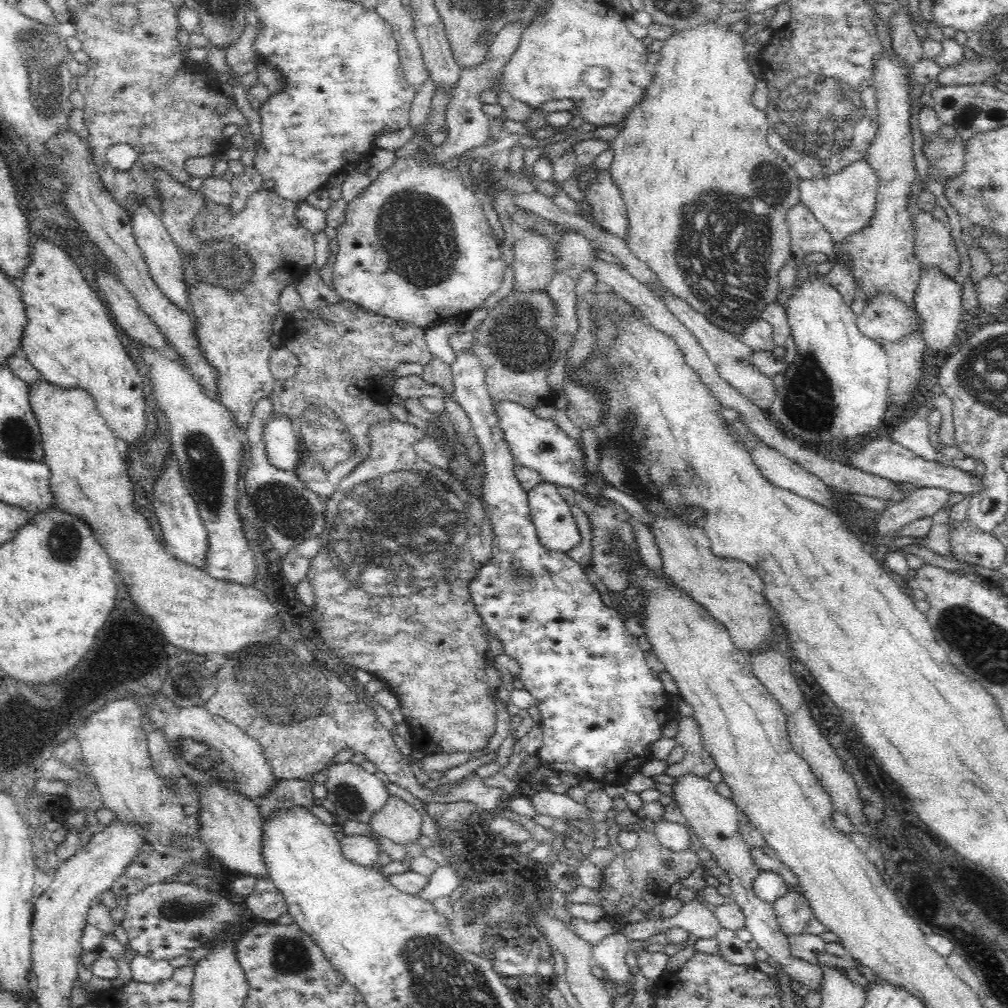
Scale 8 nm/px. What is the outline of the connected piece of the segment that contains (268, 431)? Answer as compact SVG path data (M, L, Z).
M272 414L263 430L267 459L278 470L294 472L299 463L297 438L290 420L284 415Z

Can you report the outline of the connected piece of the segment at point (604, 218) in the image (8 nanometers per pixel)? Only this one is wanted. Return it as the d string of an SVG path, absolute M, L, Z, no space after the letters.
M600 170L596 180L585 190L585 204L591 206L593 218L607 233L615 237L628 236L628 219L626 219L626 203L620 189L608 170Z

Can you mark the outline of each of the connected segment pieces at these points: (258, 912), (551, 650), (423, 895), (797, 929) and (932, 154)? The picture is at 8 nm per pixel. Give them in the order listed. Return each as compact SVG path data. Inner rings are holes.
M256 878L254 892L245 898L245 905L258 920L276 920L287 914L287 903L284 895L270 878Z
M472 349L457 352L456 360L451 364L451 369L454 385L453 395L448 394L448 392L446 392L442 386L438 386L438 384L426 382L421 374L410 374L399 377L398 382L394 383L393 391L402 399L435 397L446 402L450 396L453 396L455 402L461 406L466 412L468 419L470 419L470 426L475 433L477 443L483 452L484 475L479 500L483 502L487 510L487 516L490 517L491 520L492 532L495 536L493 541L494 553L492 558L482 565L482 568L478 570L478 574L470 581L468 589L470 591L471 601L474 603L475 609L483 618L483 621L487 624L491 632L500 638L500 642L502 642L505 648L505 654L516 660L520 669L517 678L522 681L523 688L534 697L535 705L538 710L540 710L541 720L539 721L539 726L542 728L542 746L540 746L540 749L536 754L540 761L540 765L546 766L557 772L574 772L574 774L588 776L588 779L602 780L604 784L621 786L630 774L636 772L638 766L642 766L646 760L651 760L650 754L644 754L644 752L648 752L648 746L654 744L656 740L662 737L662 729L669 722L668 712L672 712L672 706L668 706L668 702L673 702L674 696L664 691L662 682L660 682L660 678L658 678L658 672L648 667L648 664L644 659L644 651L642 651L638 645L638 638L630 633L630 631L626 629L626 626L624 626L623 612L615 606L608 608L608 606L602 603L602 599L600 599L601 593L591 582L586 580L587 576L584 576L584 572L582 572L583 568L576 564L574 560L570 560L570 558L566 556L566 553L552 551L541 546L539 538L537 537L537 531L530 518L527 491L522 488L522 485L516 478L513 456L508 443L505 441L498 417L495 415L495 406L486 390L485 371L482 370L481 362L478 361L477 355L473 353Z
M452 864L439 865L428 877L428 883L424 886L424 889L414 896L424 900L424 902L434 902L452 895L459 886L459 876L454 871Z
M792 888L787 894L781 895L772 906L780 930L786 936L800 934L805 930L806 922L814 917L809 898L794 892Z
M940 132L923 134L922 154L928 161L930 178L946 184L963 170L963 156L965 155L965 141L962 138L948 140Z

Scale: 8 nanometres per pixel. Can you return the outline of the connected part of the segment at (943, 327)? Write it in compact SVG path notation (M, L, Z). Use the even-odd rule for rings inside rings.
M922 268L919 272L918 290L914 303L914 310L921 317L923 338L928 350L939 356L955 346L958 339L960 324L963 316L961 304L961 288L949 276L944 275L937 268Z

